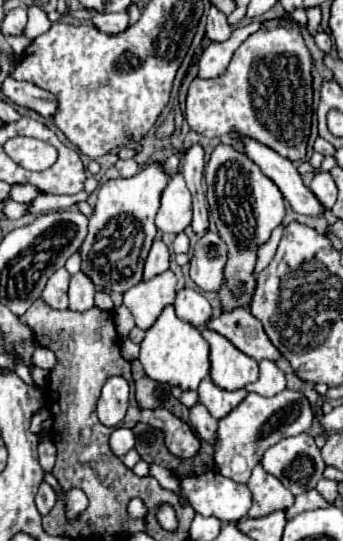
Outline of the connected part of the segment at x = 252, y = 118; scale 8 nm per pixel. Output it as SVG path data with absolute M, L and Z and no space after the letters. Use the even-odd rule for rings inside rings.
M283 19L265 21L263 27L249 35L243 41L243 47L237 47L233 53L231 65L227 71L217 79L199 79L195 77L191 81L189 93L187 93L187 107L185 107L185 119L193 131L197 131L203 137L219 137L229 131L239 131L241 135L247 135L279 155L287 157L289 161L303 161L309 129L311 129L311 101L313 101L313 89L311 89L311 55L303 43L303 37L299 35L299 25Z

